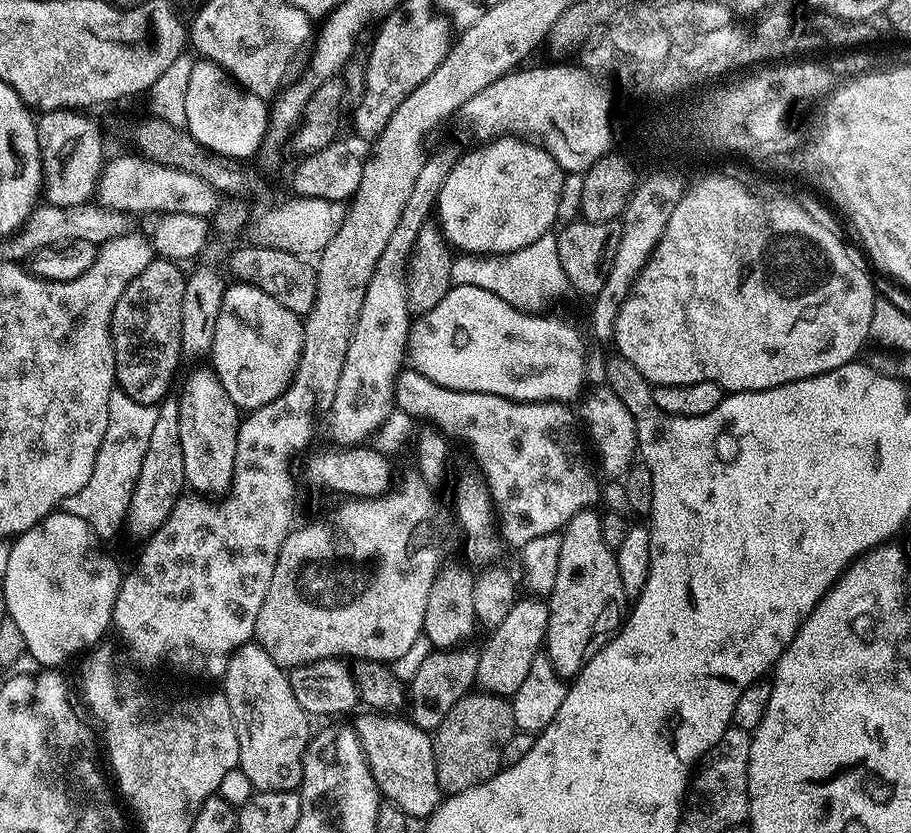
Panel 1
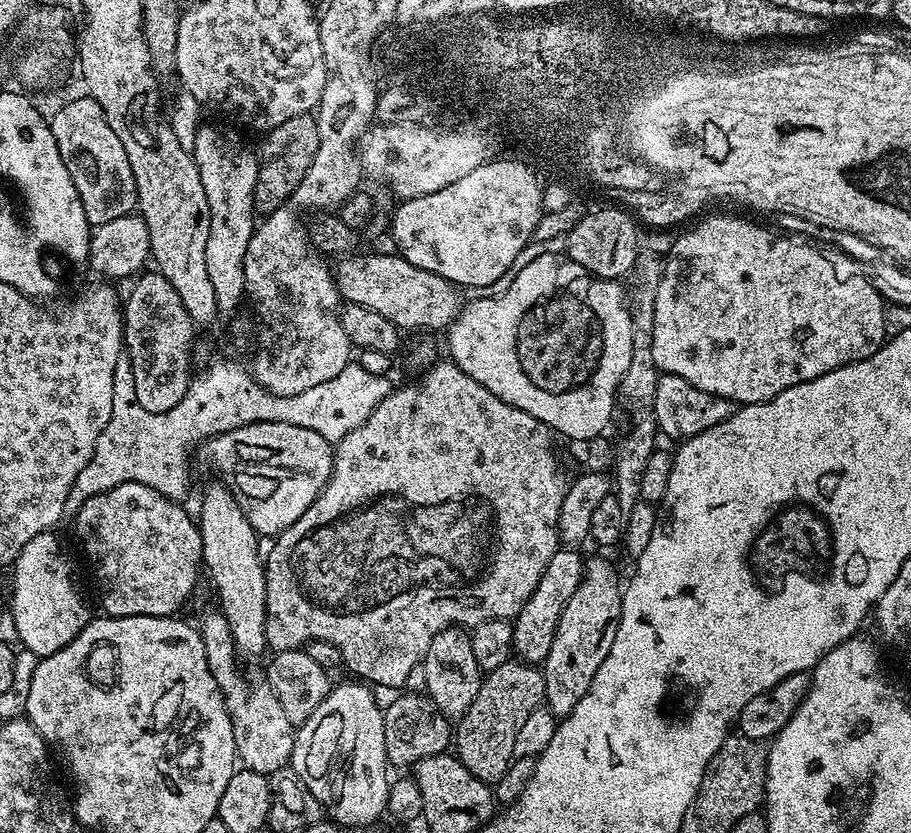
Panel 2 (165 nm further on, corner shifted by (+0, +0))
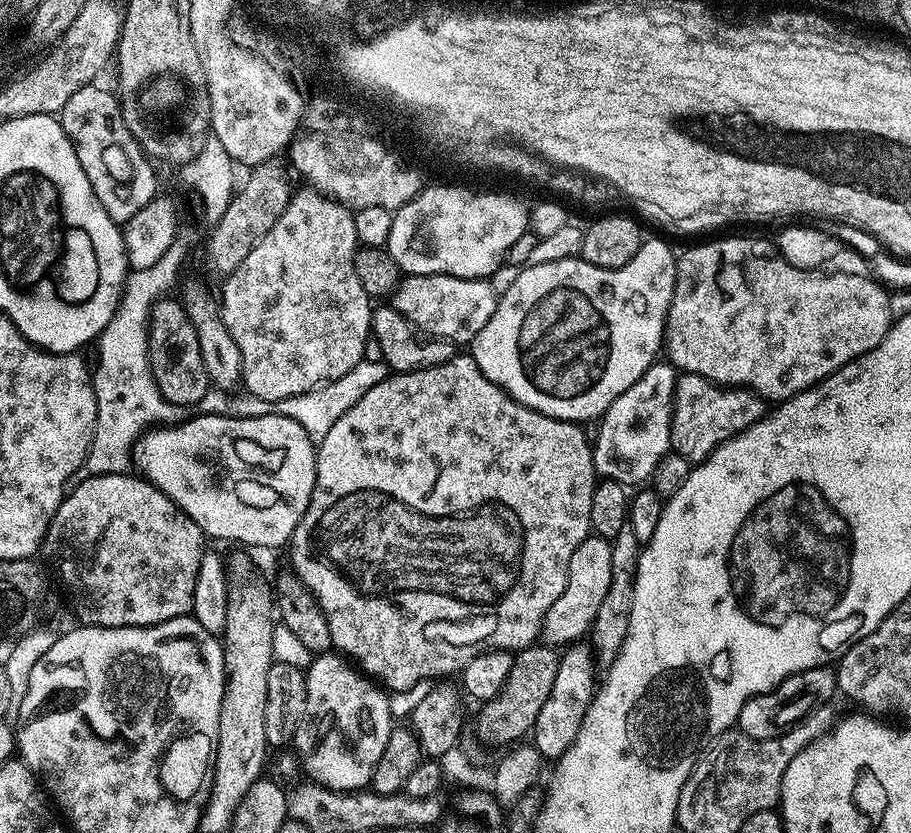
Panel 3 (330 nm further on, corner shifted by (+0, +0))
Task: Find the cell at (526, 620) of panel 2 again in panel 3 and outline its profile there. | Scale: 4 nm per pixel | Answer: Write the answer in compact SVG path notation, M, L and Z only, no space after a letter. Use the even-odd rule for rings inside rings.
M589 534L580 543L578 550L574 550L574 555L570 558L566 590L562 590L550 610L546 610L544 625L540 628L543 643L549 646L571 646L589 635L598 606L610 587L611 550L612 544L595 534Z

